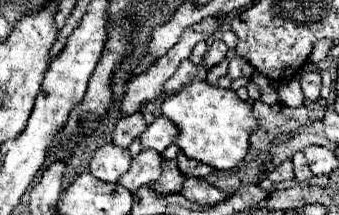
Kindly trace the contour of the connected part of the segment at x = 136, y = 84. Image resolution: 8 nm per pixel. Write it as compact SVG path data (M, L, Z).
M210 17L210 19L204 19L202 23L196 23L194 27L188 27L188 29L182 33L180 41L178 41L164 57L160 57L146 73L134 77L134 79L128 83L128 89L126 89L124 97L122 97L122 101L118 103L118 105L120 105L120 117L128 117L128 115L140 111L146 103L156 101L156 99L162 95L162 85L164 85L164 81L170 79L170 75L174 75L178 63L180 63L182 59L190 57L190 53L192 53L192 49L194 49L194 45L196 45L198 41L208 41L208 39L212 39L212 35L214 35L216 31L218 31L218 17Z

